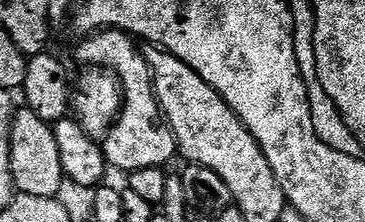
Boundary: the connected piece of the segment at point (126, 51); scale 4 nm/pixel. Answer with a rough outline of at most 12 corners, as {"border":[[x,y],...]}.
{"border":[[133,36],[81,40],[76,59],[119,79],[123,106],[103,136],[109,168],[177,158],[152,70]]}

